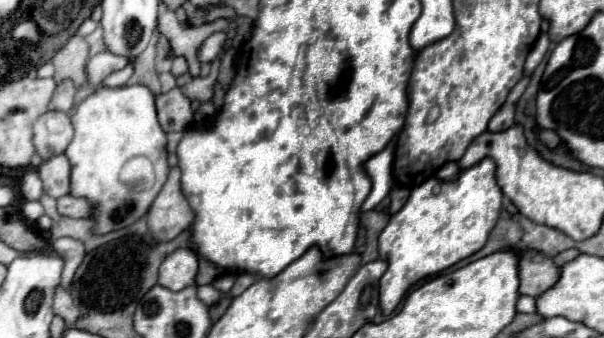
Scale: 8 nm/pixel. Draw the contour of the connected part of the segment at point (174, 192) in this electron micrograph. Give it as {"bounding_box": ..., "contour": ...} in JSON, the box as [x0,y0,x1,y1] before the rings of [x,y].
{"bounding_box":[148,168,194,242],"contour":[[[172,168],[166,184],[148,210],[148,230],[154,242],[170,242],[184,232],[194,220],[194,214],[180,190],[180,170]]]}

